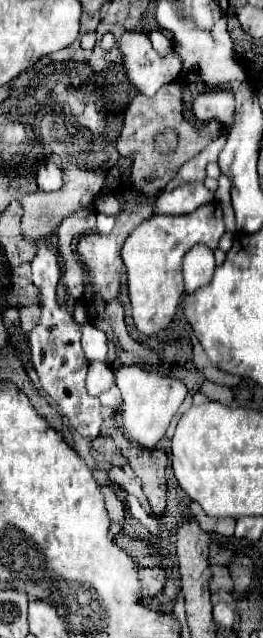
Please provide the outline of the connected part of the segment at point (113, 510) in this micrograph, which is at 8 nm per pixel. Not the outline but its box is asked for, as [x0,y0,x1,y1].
[101,486,126,534]

